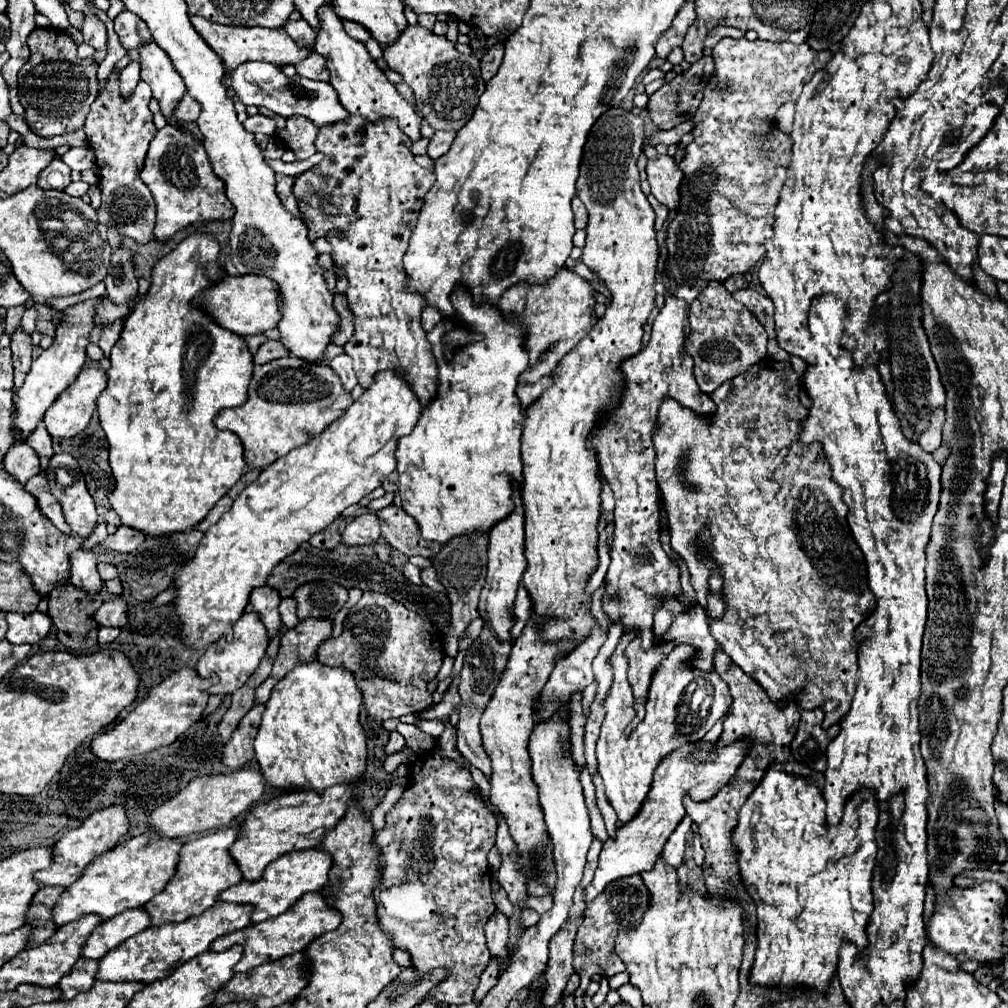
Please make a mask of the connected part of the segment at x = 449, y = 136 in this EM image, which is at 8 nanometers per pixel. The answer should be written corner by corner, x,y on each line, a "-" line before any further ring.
436,131
434,137
430,139
428,155
430,155
432,159
438,159
440,155
444,155
444,153
450,149
454,137
456,137
456,131

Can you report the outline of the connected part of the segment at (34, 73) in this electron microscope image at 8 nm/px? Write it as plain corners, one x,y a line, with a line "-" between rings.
36,27
28,37
28,47
30,61
22,69
22,105
26,109
26,123
40,137
82,129
90,105
98,95
98,79
92,59
78,59
72,37
56,27

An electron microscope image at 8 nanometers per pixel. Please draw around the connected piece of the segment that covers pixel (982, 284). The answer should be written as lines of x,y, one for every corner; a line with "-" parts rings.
978,261
974,263
973,269
977,287
990,297
999,296
995,280
980,268

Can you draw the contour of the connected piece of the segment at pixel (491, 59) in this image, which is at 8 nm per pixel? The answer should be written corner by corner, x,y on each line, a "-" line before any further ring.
494,43
482,57
480,61
480,67
482,67
482,79
484,81
490,81
490,77
498,71
500,63
502,63
502,57
504,57
504,43

